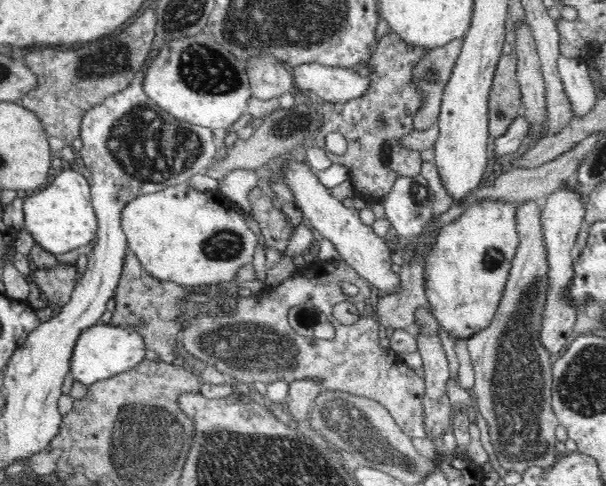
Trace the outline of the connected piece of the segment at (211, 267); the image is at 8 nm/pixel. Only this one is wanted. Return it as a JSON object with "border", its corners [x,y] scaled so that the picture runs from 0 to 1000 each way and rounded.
{"border":[[[309,381],[276,385],[259,397],[229,401],[203,438],[203,479],[213,516],[236,553],[292,591],[351,591],[384,582],[394,558],[417,549],[431,496],[368,397],[325,397]]]}

